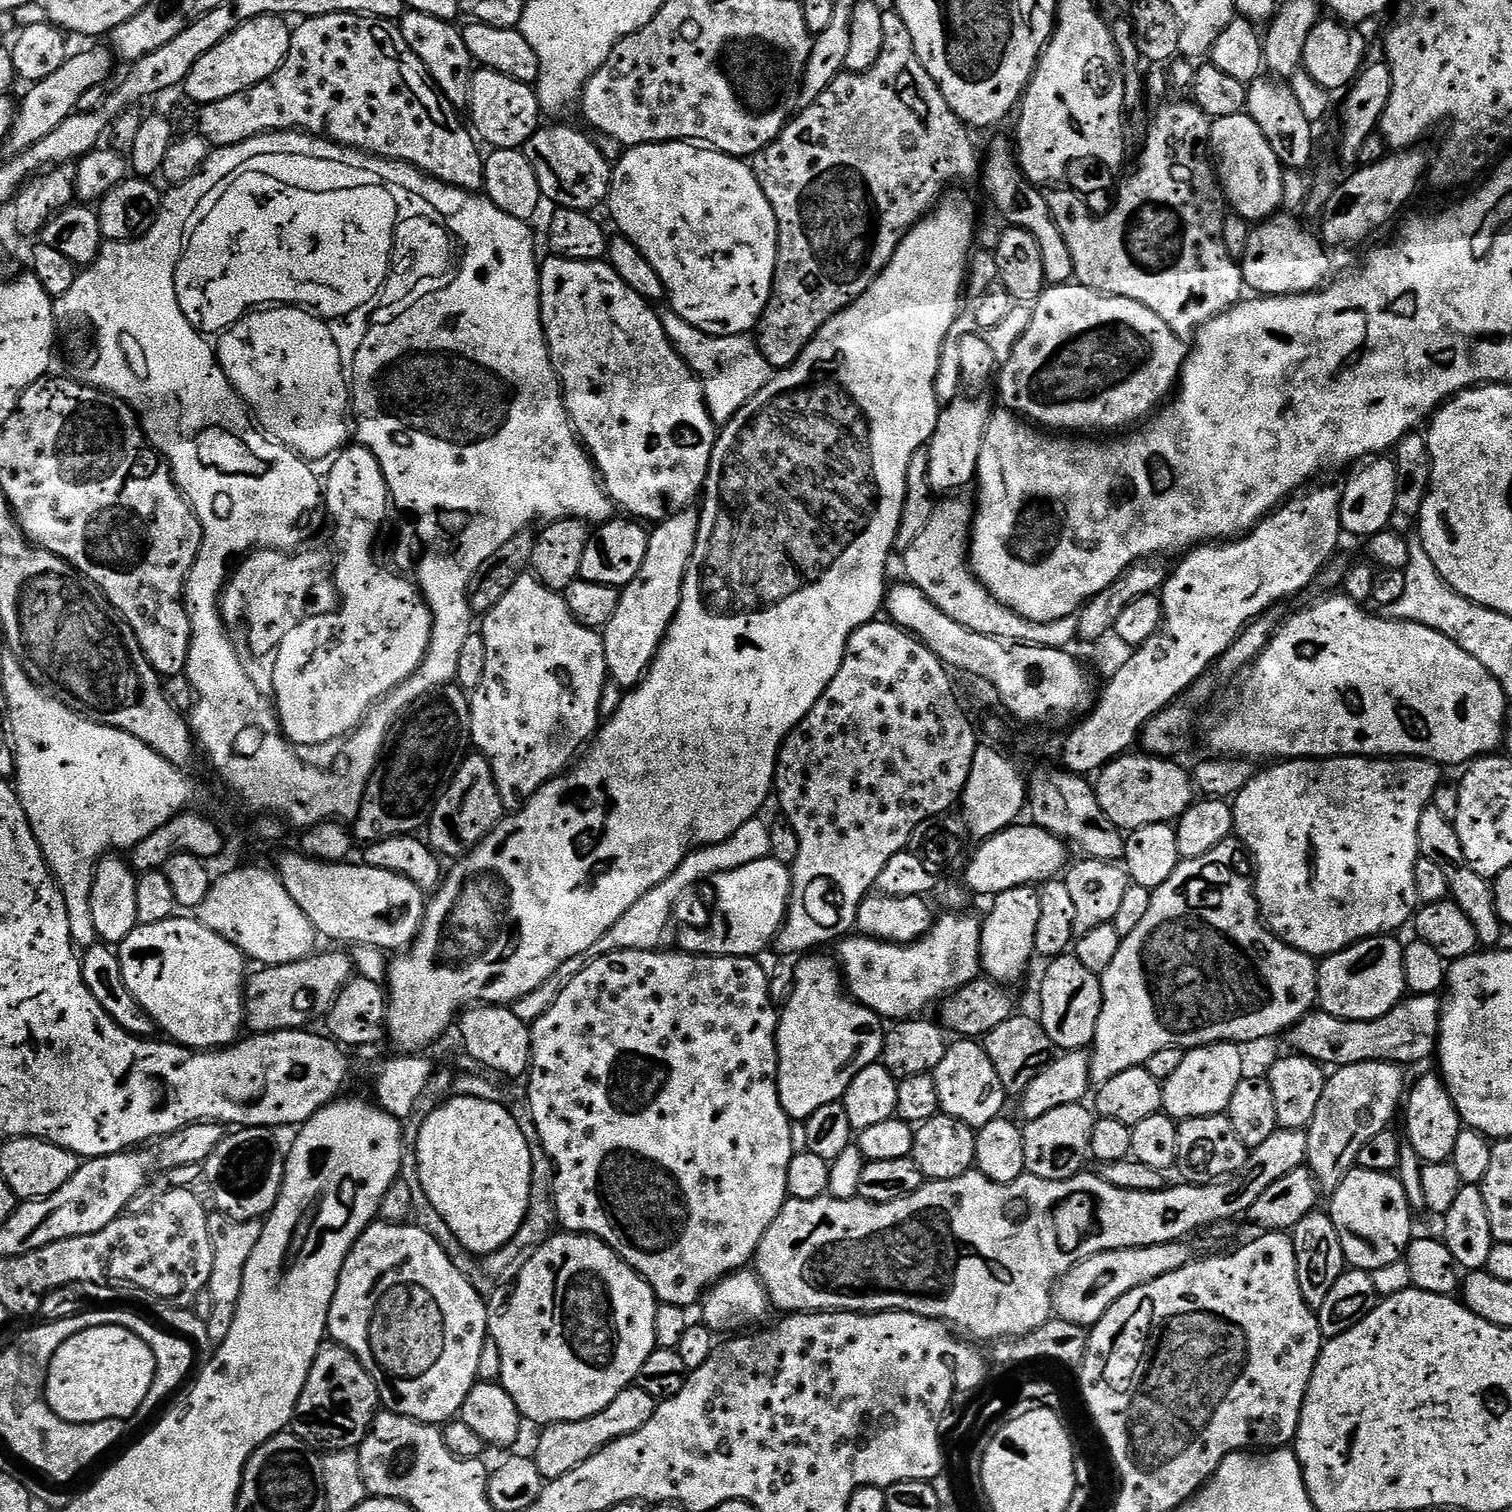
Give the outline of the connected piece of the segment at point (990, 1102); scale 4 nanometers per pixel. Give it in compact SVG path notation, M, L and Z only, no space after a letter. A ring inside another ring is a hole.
M960 1038L949 1043L946 1058L938 1062L934 1075L943 1115L958 1118L979 1130L986 1126L986 1122L997 1119L1003 1113L1000 1111L1004 1108L1006 1093L998 1078L998 1070L994 1070L994 1062L990 1062L983 1043L972 1038Z

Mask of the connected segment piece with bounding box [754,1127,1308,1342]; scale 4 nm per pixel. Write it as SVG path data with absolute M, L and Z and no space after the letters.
M1277 1127L1274 1134L1270 1134L1270 1138L1266 1138L1266 1142L1262 1142L1262 1146L1251 1149L1248 1162L1245 1164L1242 1171L1236 1173L1235 1176L1231 1178L1225 1178L1222 1180L1217 1180L1215 1184L1190 1184L1187 1182L1177 1183L1175 1186L1170 1188L1163 1188L1157 1192L1135 1192L1134 1190L1122 1190L1121 1188L1115 1188L1110 1186L1110 1182L1106 1182L1103 1175L1097 1174L1096 1176L1091 1170L1085 1170L1079 1172L1074 1178L1069 1180L1063 1180L1062 1182L1050 1182L1046 1178L1034 1178L1030 1175L1023 1175L1017 1178L1014 1182L1006 1182L1005 1184L999 1184L994 1182L990 1178L986 1178L978 1170L973 1170L962 1174L958 1178L950 1178L949 1180L930 1180L922 1185L918 1190L914 1190L914 1194L909 1196L903 1196L898 1198L894 1202L886 1202L885 1204L875 1204L869 1200L861 1200L859 1198L855 1200L835 1200L830 1195L822 1195L816 1200L793 1200L789 1199L782 1206L782 1210L778 1214L778 1218L774 1218L774 1222L766 1230L766 1234L762 1238L762 1242L756 1247L756 1255L754 1257L754 1271L757 1276L760 1277L762 1283L764 1283L764 1289L768 1291L768 1299L773 1305L776 1304L781 1308L781 1313L784 1314L795 1314L797 1312L909 1312L910 1314L918 1314L919 1316L925 1316L928 1320L938 1320L949 1326L951 1326L957 1333L963 1334L965 1337L971 1338L973 1341L976 1340L988 1340L987 1342L995 1342L1001 1338L1011 1338L1013 1336L1025 1336L1030 1334L1030 1330L1038 1330L1038 1326L1042 1326L1047 1322L1047 1320L1053 1319L1054 1316L1054 1293L1056 1291L1056 1285L1060 1283L1060 1279L1063 1278L1072 1268L1076 1268L1083 1260L1090 1258L1094 1254L1102 1254L1103 1252L1109 1252L1110 1250L1122 1250L1123 1248L1141 1248L1142 1246L1158 1246L1159 1244L1169 1244L1175 1240L1183 1241L1188 1238L1191 1232L1196 1232L1199 1228L1204 1228L1204 1230L1211 1229L1214 1224L1222 1224L1225 1222L1235 1221L1237 1218L1235 1216L1243 1217L1250 1210L1250 1206L1254 1206L1254 1202L1260 1195L1265 1192L1269 1186L1274 1186L1274 1182L1278 1182L1278 1178L1286 1178L1286 1174L1290 1174L1296 1168L1305 1167L1306 1161L1308 1159L1308 1134L1307 1131L1301 1130L1299 1128L1282 1128Z

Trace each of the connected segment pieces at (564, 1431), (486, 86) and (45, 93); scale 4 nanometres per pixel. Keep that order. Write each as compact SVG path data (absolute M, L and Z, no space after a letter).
M630 1386L606 1406L606 1410L598 1410L590 1418L582 1418L578 1422L562 1422L561 1424L550 1424L543 1429L540 1441L536 1444L534 1459L538 1470L544 1475L545 1481L562 1478L562 1474L570 1474L574 1466L582 1466L586 1458L598 1454L610 1442L622 1438L626 1434L634 1434L634 1430L642 1430L650 1418L654 1418L658 1401L646 1390Z
M477 67L472 73L471 96L468 99L467 115L472 115L470 119L471 127L474 129L475 135L489 149L497 148L518 148L523 149L526 141L531 138L537 130L542 126L542 109L540 99L536 96L536 89L533 85L523 84L514 78L506 78L506 74L498 74L489 68Z
M111 47L88 48L85 52L73 51L66 62L50 78L42 78L42 82L31 85L24 96L24 101L19 101L16 109L16 121L12 124L7 138L2 142L4 156L11 158L30 150L36 142L42 142L46 134L51 134L66 117L78 109L78 98L86 94L86 90L107 85L107 80L112 76L112 60L114 52Z

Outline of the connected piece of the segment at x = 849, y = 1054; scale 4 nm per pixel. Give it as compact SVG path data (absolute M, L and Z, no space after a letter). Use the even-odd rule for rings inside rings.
M808 954L799 961L796 968L796 985L788 996L776 1025L776 1089L780 1095L786 1114L793 1121L807 1121L814 1110L822 1106L843 1101L844 1091L854 1082L854 1078L866 1066L877 1063L884 1054L885 1021L866 1006L857 1004L846 991L841 969L835 959L827 960L820 954Z

